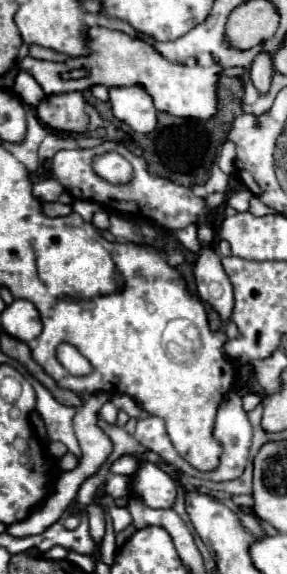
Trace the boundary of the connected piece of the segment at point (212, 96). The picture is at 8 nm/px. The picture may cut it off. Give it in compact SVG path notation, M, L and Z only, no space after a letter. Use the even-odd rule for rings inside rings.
M90 27L86 35L86 47L88 55L68 59L64 63L54 63L54 61L42 61L34 57L24 57L20 61L20 67L30 73L42 91L46 95L54 93L68 93L73 91L83 92L94 85L104 85L104 87L134 87L140 85L146 89L146 93L154 99L154 105L158 111L166 111L170 115L178 117L196 117L196 119L210 119L216 113L216 103L218 103L218 77L222 67L214 63L212 67L180 67L168 63L152 45L144 43L142 39L132 39L126 33L120 31L110 31L104 27ZM78 65L90 67L90 79L80 79L80 81L62 81L58 75L62 71L74 69Z

